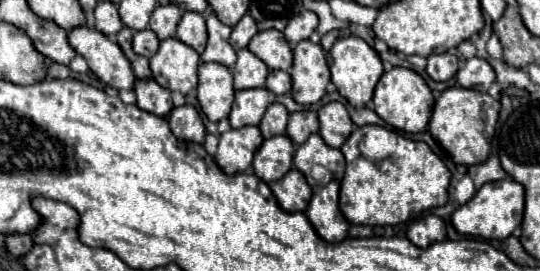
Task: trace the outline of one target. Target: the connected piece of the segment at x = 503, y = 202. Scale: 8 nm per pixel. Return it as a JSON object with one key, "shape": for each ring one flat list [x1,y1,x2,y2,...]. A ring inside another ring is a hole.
{"shape":[[506,177,502,181,486,183,476,191,476,195,452,215,452,223,458,233,482,237,482,239,506,239,522,223,524,215,524,187,514,179]]}

